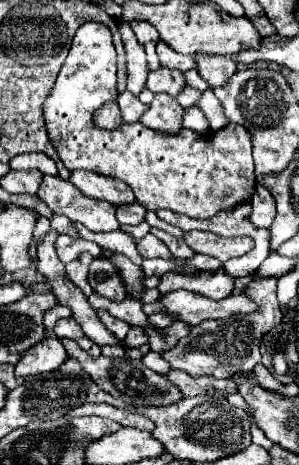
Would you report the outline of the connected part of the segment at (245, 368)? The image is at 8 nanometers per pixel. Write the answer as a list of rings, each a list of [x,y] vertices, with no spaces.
[[[255,278],[245,290],[253,302],[261,306],[261,310],[247,314],[245,318],[227,318],[225,322],[205,320],[201,326],[193,326],[191,334],[181,338],[171,350],[161,352],[161,356],[169,362],[171,368],[183,370],[193,378],[209,376],[209,378],[229,378],[233,374],[249,374],[255,364],[261,362],[259,340],[261,334],[269,332],[277,322],[283,320],[279,302],[277,302],[277,280],[275,278]]]

